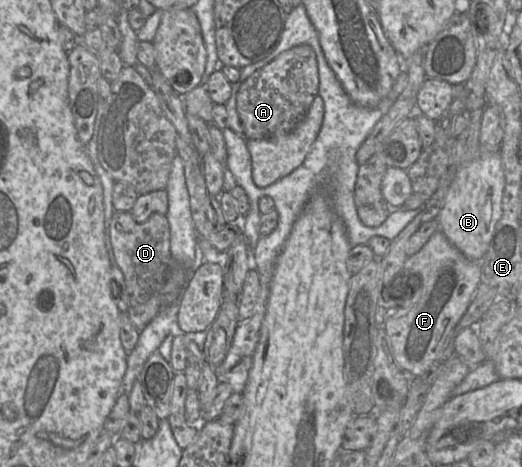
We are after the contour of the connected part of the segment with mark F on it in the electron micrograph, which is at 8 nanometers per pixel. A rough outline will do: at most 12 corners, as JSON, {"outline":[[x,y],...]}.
{"outline":[[437,230],[394,275],[419,276],[384,327],[407,375],[444,349],[481,282]]}

